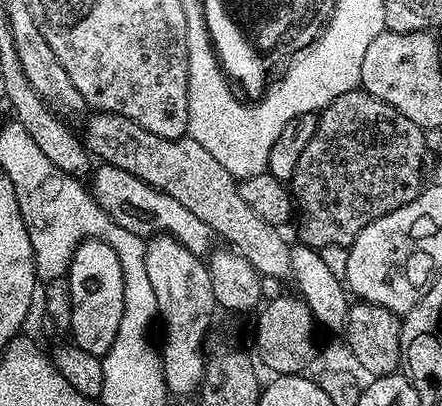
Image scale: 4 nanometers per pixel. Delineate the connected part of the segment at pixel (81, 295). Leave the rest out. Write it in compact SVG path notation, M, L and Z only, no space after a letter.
M88 240L81 247L82 252L76 253L71 259L69 267L69 285L71 288L71 328L69 331L74 345L80 346L85 352L100 356L110 355L111 347L115 345L117 336L117 324L121 324L123 315L123 277L121 276L121 264L117 260L115 251L109 248L109 244Z

